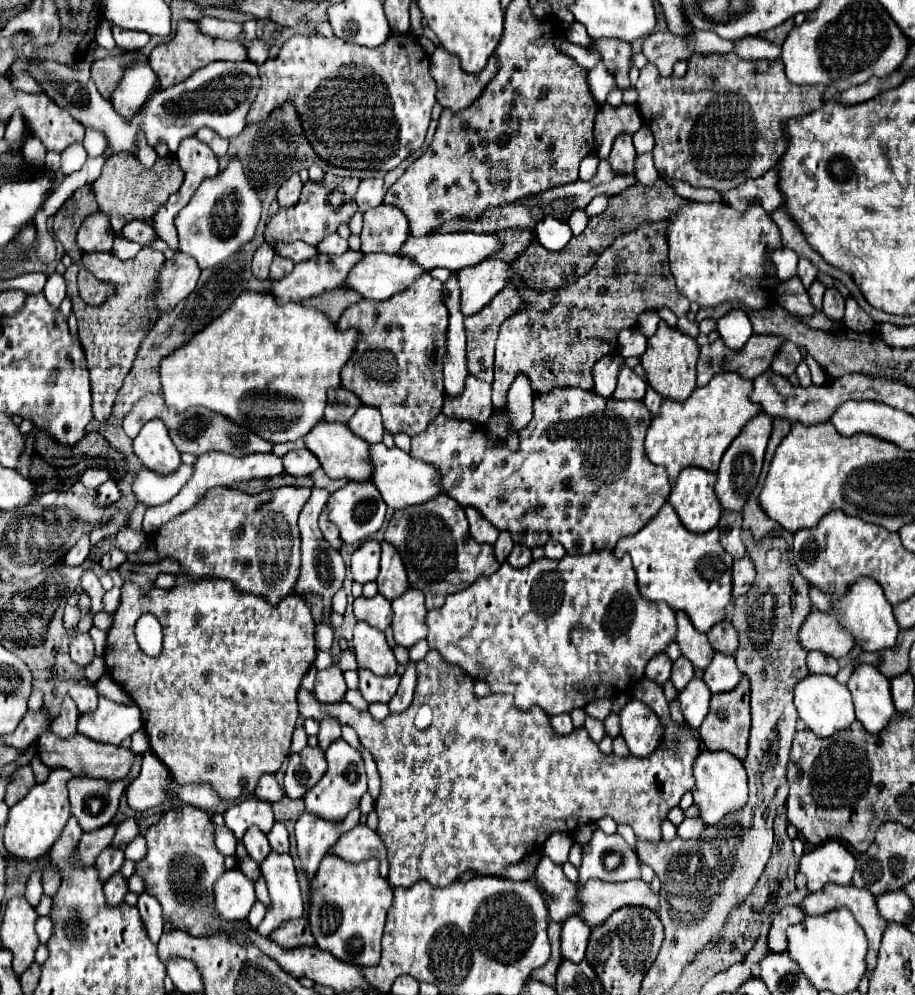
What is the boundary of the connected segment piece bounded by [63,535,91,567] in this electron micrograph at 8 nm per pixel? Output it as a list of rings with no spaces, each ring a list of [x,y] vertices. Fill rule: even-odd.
[[[83,535],[83,537],[77,541],[77,545],[75,545],[73,549],[69,549],[69,553],[67,553],[65,559],[63,559],[63,565],[65,565],[65,567],[79,567],[79,565],[87,559],[89,549],[91,549],[89,537]]]

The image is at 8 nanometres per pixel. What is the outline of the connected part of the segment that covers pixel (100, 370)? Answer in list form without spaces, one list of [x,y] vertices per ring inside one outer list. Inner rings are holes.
[[[149,247],[139,251],[139,259],[83,259],[83,265],[97,273],[97,279],[111,281],[117,285],[117,293],[111,295],[103,305],[93,307],[79,299],[77,293],[77,265],[73,263],[65,271],[67,281],[67,297],[73,303],[73,315],[79,323],[79,339],[87,357],[91,395],[93,395],[93,417],[97,421],[105,421],[111,415],[111,407],[117,391],[125,375],[129,373],[133,359],[139,351],[141,341],[147,337],[151,327],[157,321],[157,315],[149,311],[149,299],[153,299],[153,279],[157,279],[157,271],[161,271],[161,263],[165,263],[165,255],[161,251],[151,251]]]

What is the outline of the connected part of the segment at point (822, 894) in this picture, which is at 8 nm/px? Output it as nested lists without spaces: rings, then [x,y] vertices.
[[[827,885],[817,893],[809,893],[801,907],[807,915],[825,915],[835,911],[835,907],[849,909],[869,939],[867,966],[875,967],[881,935],[887,923],[881,919],[881,915],[877,915],[877,899],[871,891],[857,889],[853,885]]]

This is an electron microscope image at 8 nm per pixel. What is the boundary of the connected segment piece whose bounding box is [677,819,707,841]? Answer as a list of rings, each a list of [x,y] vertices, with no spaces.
[[[697,819],[697,825],[679,825],[677,827],[677,833],[679,833],[681,839],[691,841],[691,839],[699,839],[705,829],[707,829],[707,825],[701,823],[701,819]]]

